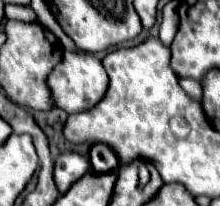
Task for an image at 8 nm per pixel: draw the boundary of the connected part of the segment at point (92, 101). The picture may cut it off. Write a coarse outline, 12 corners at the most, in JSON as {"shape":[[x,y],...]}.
{"shape":[[65,52],[47,78],[53,106],[83,112],[109,78],[93,54]]}

